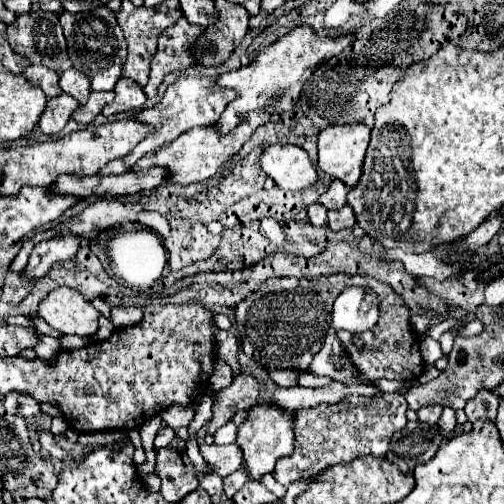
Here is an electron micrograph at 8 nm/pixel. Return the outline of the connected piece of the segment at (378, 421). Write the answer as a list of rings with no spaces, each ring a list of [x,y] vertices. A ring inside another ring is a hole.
[[[381,393],[379,397],[349,397],[337,405],[319,405],[313,409],[303,409],[295,413],[295,453],[291,457],[279,459],[273,477],[289,487],[299,479],[307,479],[323,471],[323,465],[351,463],[367,455],[385,457],[389,439],[395,431],[403,429],[407,419],[407,401],[401,393]],[[323,411],[335,411],[327,423],[323,423]]]

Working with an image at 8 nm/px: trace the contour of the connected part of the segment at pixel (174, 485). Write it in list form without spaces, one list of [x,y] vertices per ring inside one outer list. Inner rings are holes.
[[[175,437],[169,447],[157,451],[155,473],[163,481],[161,495],[171,503],[179,503],[199,487],[195,469],[185,455],[185,441],[179,437]]]

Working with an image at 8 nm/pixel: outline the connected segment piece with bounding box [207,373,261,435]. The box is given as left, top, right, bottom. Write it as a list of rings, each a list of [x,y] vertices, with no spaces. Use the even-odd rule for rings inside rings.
[[[241,373],[233,379],[233,383],[217,393],[217,401],[213,403],[213,419],[207,425],[207,433],[215,433],[221,425],[229,423],[237,411],[251,409],[259,401],[259,383],[251,373]]]

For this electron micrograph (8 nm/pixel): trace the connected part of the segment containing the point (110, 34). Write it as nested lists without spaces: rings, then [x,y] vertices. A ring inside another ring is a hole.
[[[99,7],[87,13],[61,13],[61,27],[67,39],[67,53],[73,69],[83,71],[91,79],[95,91],[113,91],[117,79],[121,77],[121,67],[125,63],[125,37],[109,7]]]

